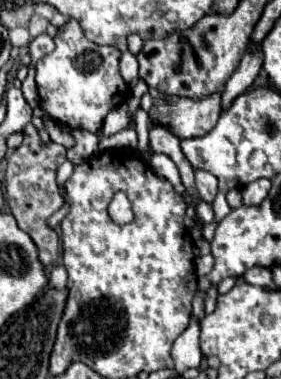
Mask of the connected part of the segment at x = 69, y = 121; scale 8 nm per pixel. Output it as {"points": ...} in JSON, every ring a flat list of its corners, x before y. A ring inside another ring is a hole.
{"points":[[68,19,56,35,56,49,36,63,36,87,40,107,48,119,72,129,88,129,98,133,110,109,128,99,128,85,118,73,120,51,108,45,96,45,86,39,74,19]]}

